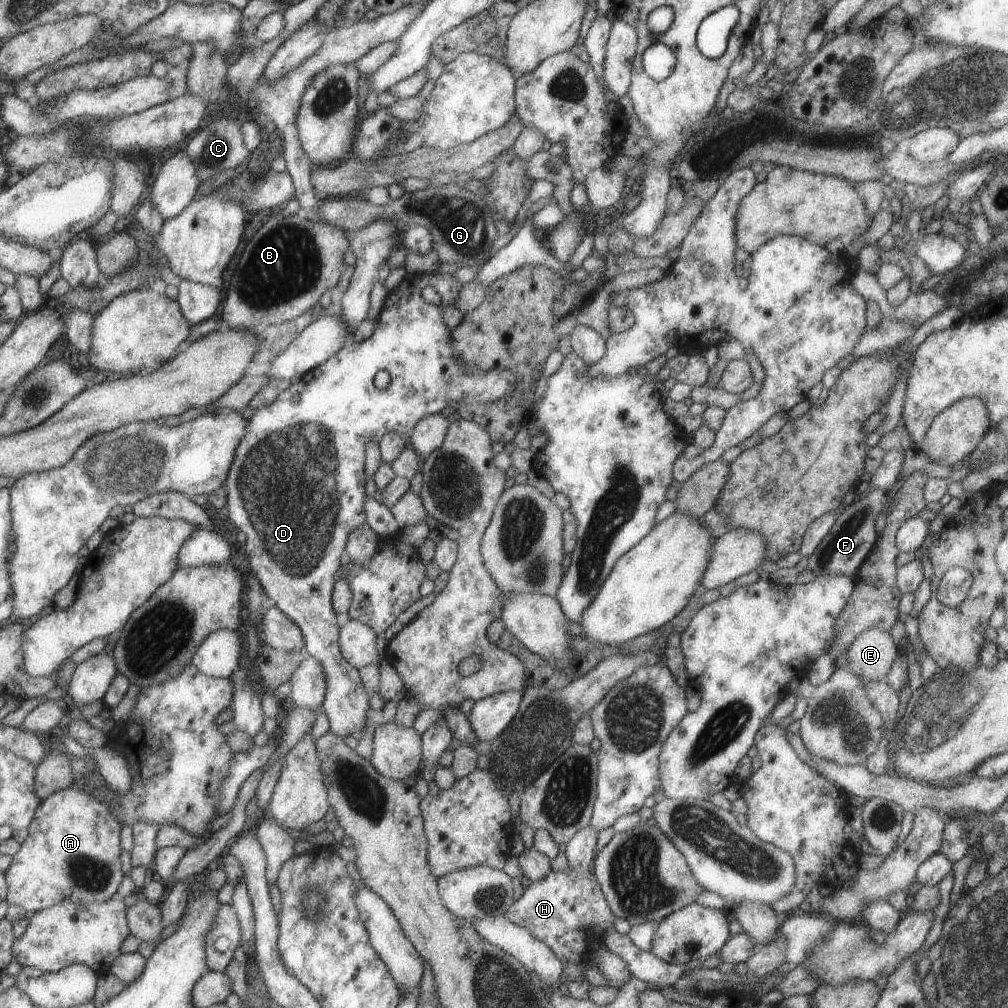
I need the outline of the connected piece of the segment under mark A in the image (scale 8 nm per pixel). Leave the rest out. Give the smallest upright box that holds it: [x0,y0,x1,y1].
[4,786,125,912]

